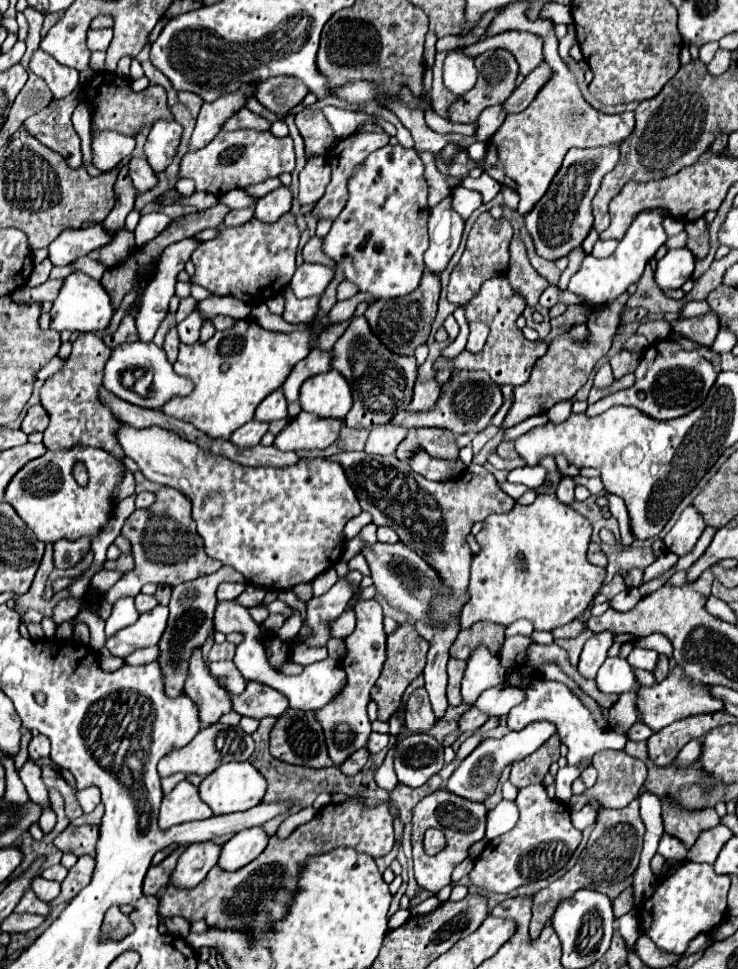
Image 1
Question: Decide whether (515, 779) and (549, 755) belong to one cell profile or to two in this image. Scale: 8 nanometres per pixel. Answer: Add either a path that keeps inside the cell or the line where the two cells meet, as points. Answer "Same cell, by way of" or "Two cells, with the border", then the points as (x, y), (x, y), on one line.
Same cell, by way of (532, 764)

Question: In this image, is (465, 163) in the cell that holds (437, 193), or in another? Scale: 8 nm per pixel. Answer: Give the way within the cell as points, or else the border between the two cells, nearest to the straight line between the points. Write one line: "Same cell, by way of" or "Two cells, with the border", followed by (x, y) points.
Two cells, with the border (436, 156), (437, 166), (440, 170), (440, 173), (455, 178), (462, 178)

